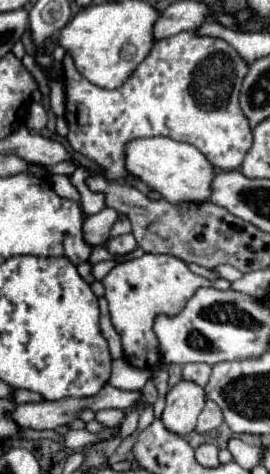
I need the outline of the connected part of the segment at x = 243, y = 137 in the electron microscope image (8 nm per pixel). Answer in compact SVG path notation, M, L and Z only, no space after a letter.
M190 30L190 32L168 36L166 40L156 40L148 58L134 70L130 80L116 90L104 90L90 84L76 70L70 52L66 52L62 66L64 66L64 84L66 84L66 122L70 128L68 144L78 154L98 164L98 170L76 168L76 172L70 176L72 184L78 188L82 196L80 198L82 210L88 216L98 214L102 208L106 208L106 196L102 196L102 192L90 192L86 180L90 176L104 176L110 182L122 182L124 178L128 178L130 172L126 170L126 144L130 140L168 136L172 140L192 142L212 162L216 170L238 170L244 162L246 152L252 146L250 120L242 116L242 108L238 104L240 88L242 88L242 80L246 78L248 64L222 38L198 36L198 30Z

